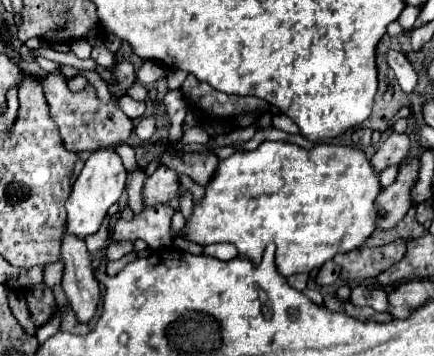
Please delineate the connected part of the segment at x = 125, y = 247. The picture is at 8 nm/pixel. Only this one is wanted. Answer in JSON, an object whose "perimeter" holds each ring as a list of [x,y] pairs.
{"perimeter":[[[113,241],[109,247],[107,247],[107,257],[111,259],[111,261],[115,261],[115,259],[121,259],[123,255],[127,255],[127,253],[131,253],[133,251],[133,243],[131,241]]]}

